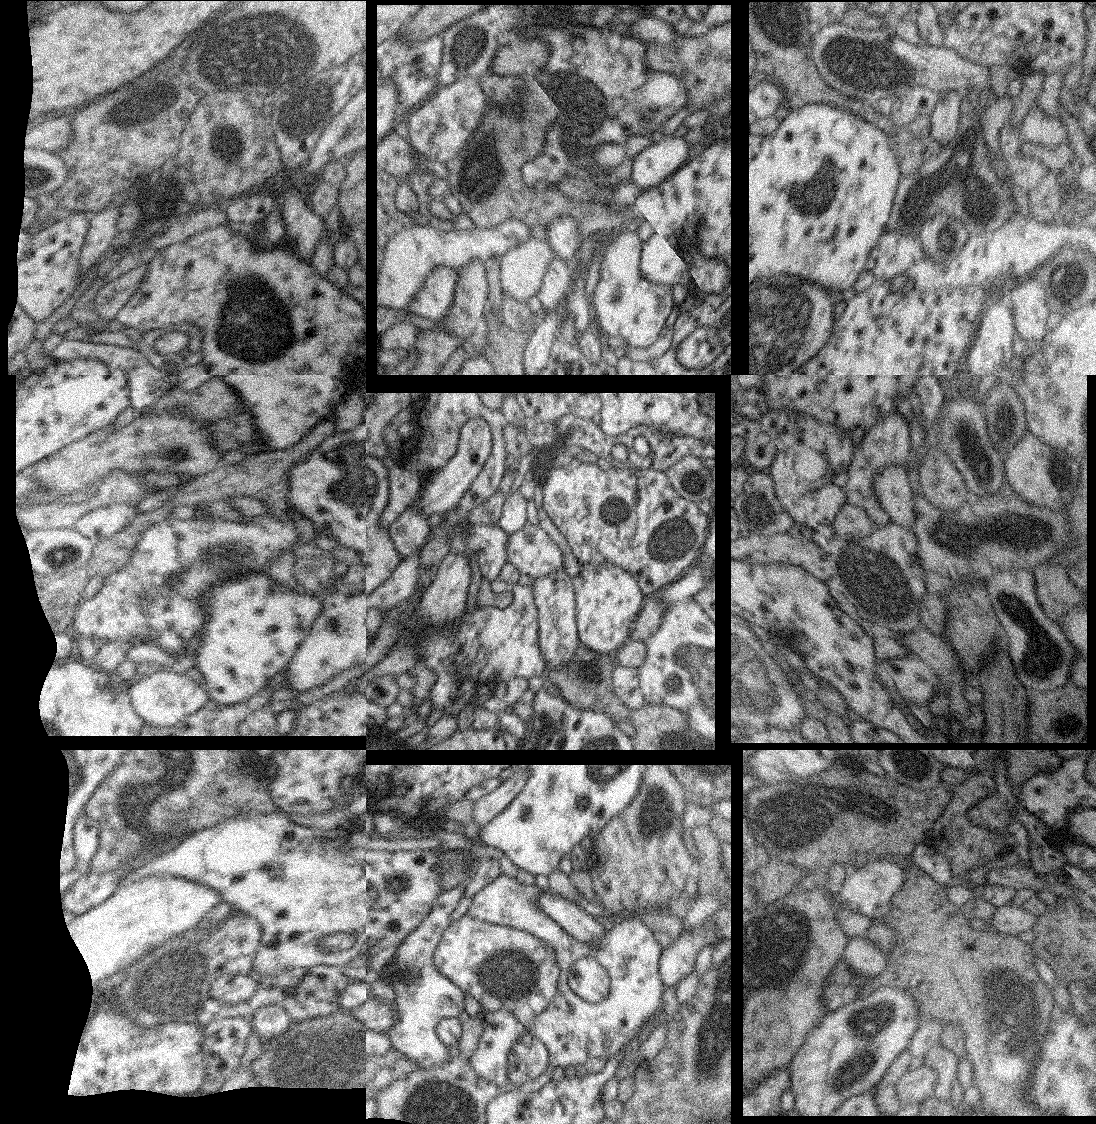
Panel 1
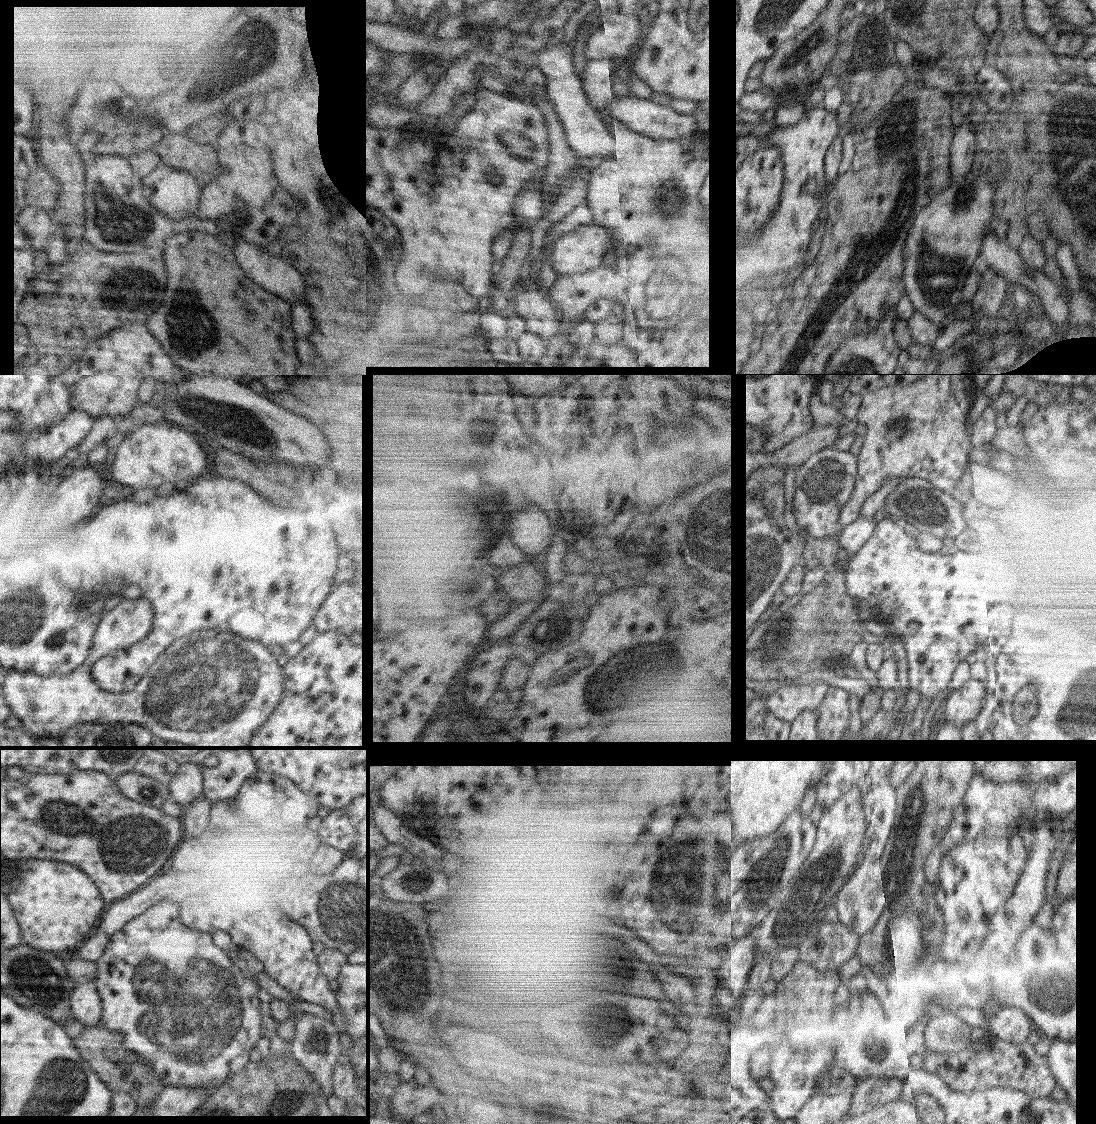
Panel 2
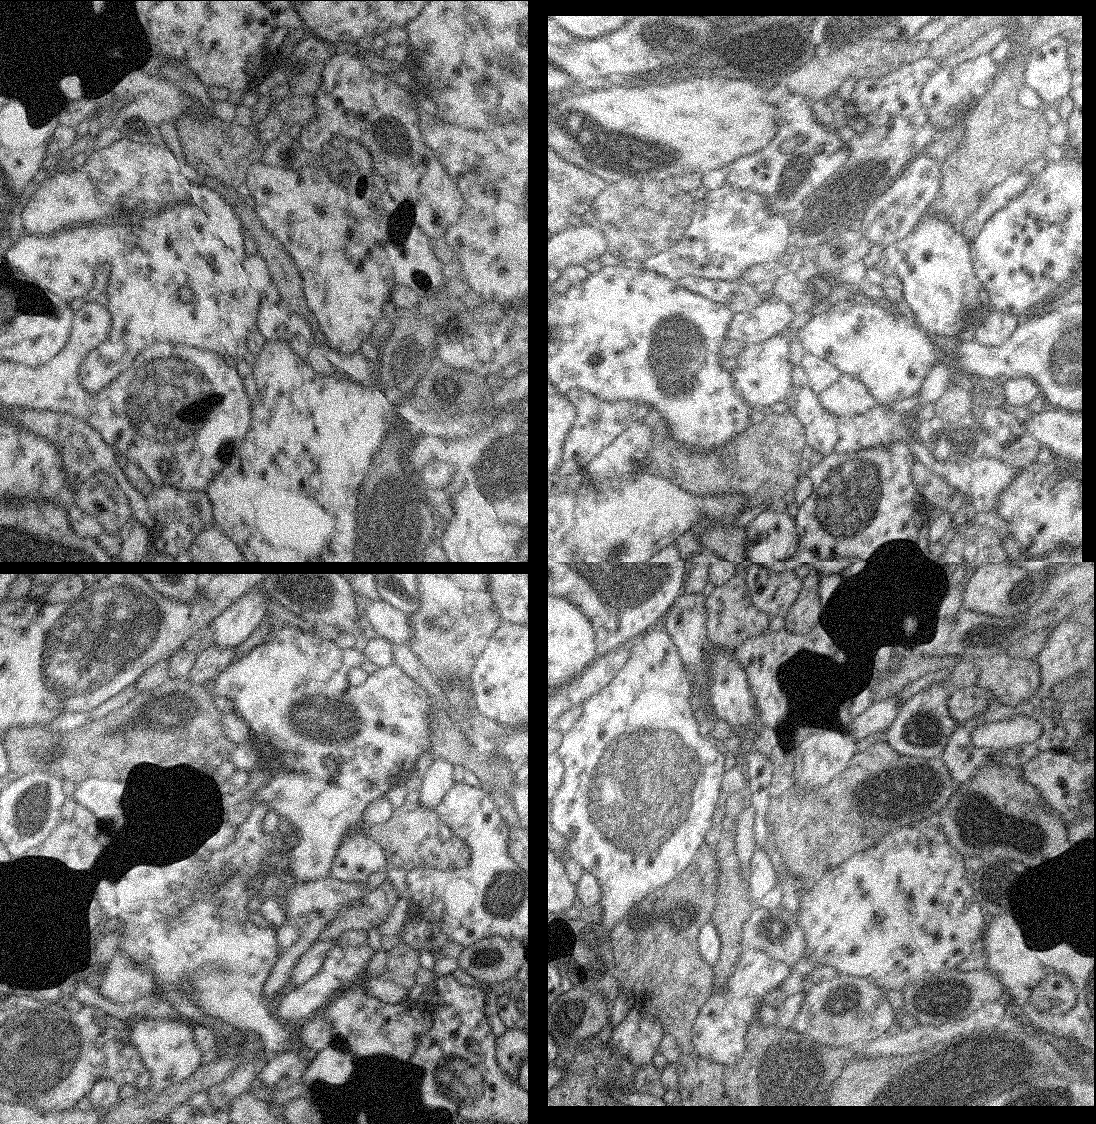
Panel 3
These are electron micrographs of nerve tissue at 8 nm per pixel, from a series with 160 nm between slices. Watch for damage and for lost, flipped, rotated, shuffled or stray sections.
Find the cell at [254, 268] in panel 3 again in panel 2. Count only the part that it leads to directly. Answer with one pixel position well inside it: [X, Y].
[343, 610]

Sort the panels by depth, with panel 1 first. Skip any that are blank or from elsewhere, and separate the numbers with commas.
1, 2, 3

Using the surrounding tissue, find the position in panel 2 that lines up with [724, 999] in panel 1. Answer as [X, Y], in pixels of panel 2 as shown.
[871, 157]

